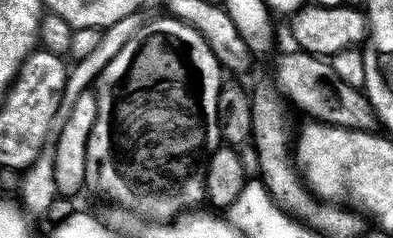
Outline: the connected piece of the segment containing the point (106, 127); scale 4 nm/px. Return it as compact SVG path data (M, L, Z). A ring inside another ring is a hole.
M167 19L168 21L154 21L146 23L143 28L129 39L124 49L99 74L96 82L96 96L98 98L98 110L96 111L96 121L92 127L92 133L88 139L88 161L86 167L86 184L90 189L94 188L102 197L107 197L110 201L115 201L118 205L123 205L130 213L135 213L138 217L143 217L146 221L166 221L173 222L175 219L189 214L197 205L205 206L206 199L206 166L210 160L210 154L215 153L223 144L220 123L218 122L218 112L216 103L222 94L224 76L222 77L223 62L212 55L208 43L196 32L191 25L186 25L177 19Z

